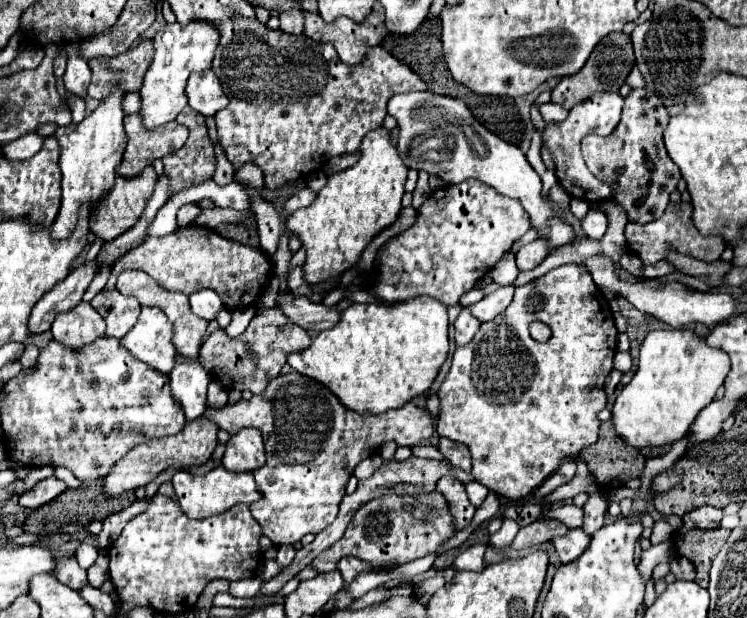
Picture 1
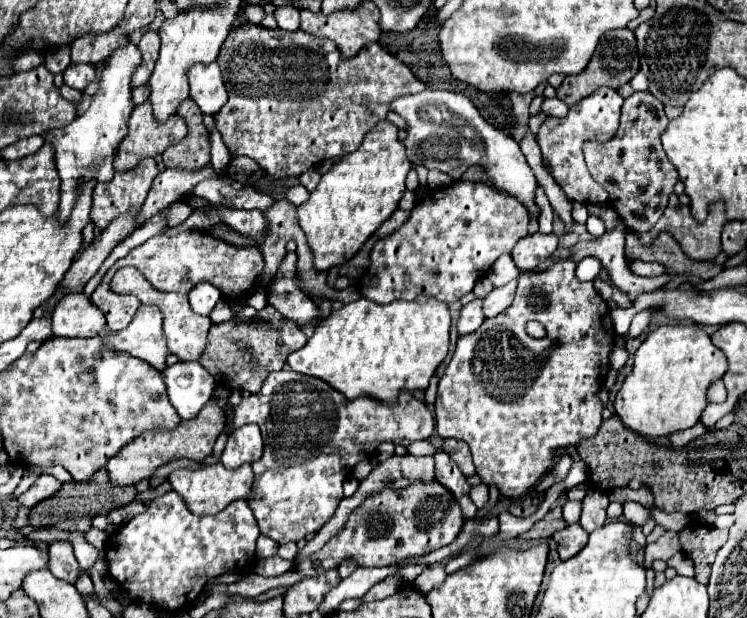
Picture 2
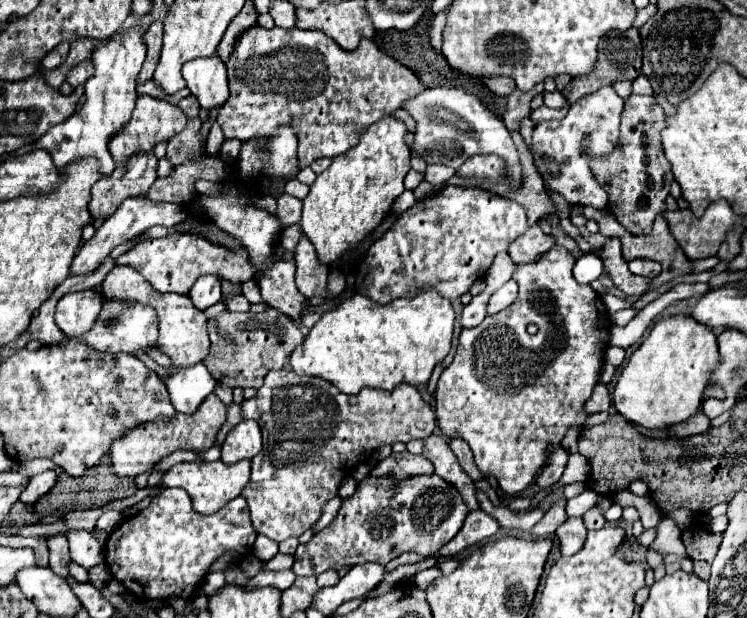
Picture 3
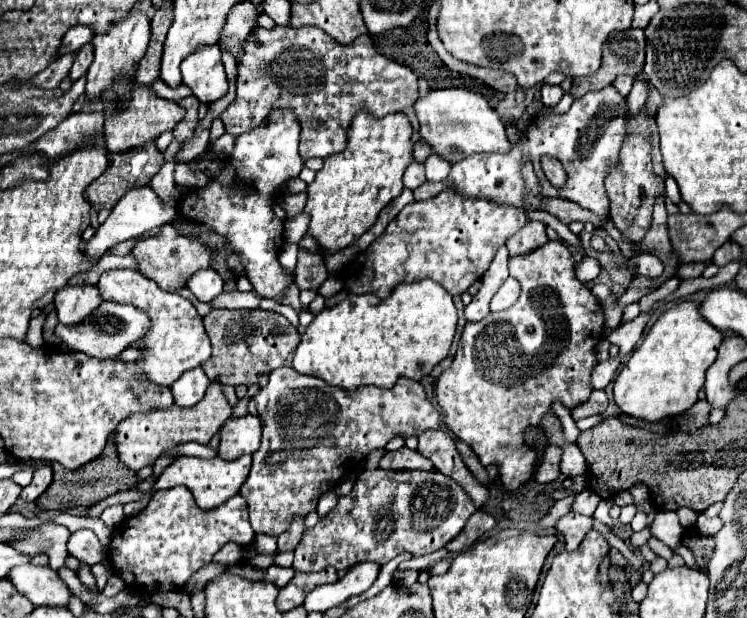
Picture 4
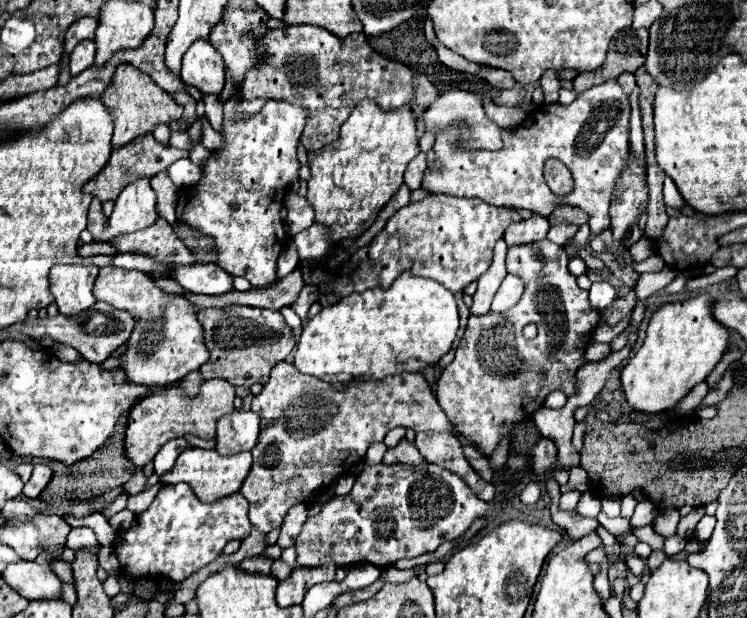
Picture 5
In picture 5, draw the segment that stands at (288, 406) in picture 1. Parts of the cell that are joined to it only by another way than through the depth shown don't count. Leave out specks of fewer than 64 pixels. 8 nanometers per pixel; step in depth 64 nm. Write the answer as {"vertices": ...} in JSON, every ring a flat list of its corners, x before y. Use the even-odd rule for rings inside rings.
{"vertices":[[282,360,276,364,276,368,272,368,268,384,264,384,262,392,252,400,252,412,256,412,262,420,262,440,258,440,258,444,252,448,254,464,242,488,246,500,250,502,250,522,266,534,282,524,284,512,288,512,290,504,304,502,310,492,328,488,334,478,348,474,358,462,364,460,368,446,384,440,388,430,404,426,416,432,450,430,458,434,456,424,436,400,422,372,402,372,396,376,386,376,384,380,352,380,350,384,330,384,298,372,294,364]]}

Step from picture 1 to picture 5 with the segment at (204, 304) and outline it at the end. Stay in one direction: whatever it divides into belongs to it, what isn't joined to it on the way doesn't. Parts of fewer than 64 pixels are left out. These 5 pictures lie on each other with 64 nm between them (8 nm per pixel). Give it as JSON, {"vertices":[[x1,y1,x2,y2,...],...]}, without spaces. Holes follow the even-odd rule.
{"vertices":[[168,264,166,274,174,278,184,290,194,294,226,294,234,290,234,276,218,264]]}

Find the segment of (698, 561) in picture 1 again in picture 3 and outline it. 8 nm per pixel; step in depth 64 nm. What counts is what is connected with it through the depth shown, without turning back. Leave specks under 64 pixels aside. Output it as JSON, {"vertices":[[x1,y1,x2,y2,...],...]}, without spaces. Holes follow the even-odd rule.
{"vertices":[[689,527,682,531,682,541,688,550,688,556,694,562,694,574,708,580,710,564,716,556,716,550,722,541,722,534,710,533,704,529,689,535]]}

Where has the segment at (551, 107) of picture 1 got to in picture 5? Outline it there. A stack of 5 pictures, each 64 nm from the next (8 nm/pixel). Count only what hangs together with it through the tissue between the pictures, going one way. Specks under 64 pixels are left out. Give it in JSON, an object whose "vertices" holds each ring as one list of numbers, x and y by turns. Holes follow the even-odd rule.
{"vertices":[[546,70,540,78,540,86,544,88,544,102,552,104,558,102,558,90,560,90,560,78,558,70]]}

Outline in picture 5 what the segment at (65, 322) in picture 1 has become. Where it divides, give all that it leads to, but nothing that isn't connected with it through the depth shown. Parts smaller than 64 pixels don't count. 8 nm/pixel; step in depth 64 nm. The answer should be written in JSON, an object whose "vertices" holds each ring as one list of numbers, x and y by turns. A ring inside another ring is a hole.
{"vertices":[[56,264,50,270,52,294,58,310,64,316,72,316,90,308,96,300,92,296,92,284,98,274,98,266,86,264]]}

